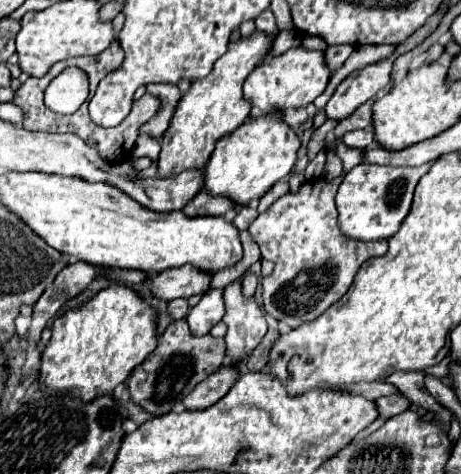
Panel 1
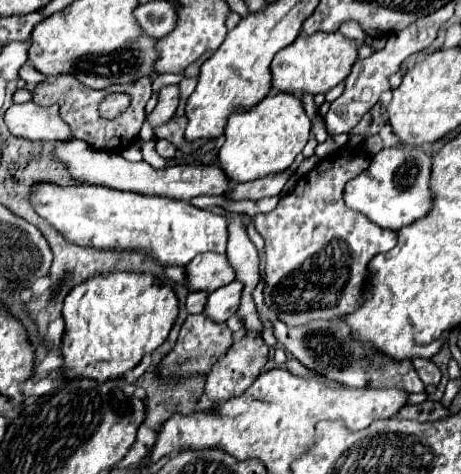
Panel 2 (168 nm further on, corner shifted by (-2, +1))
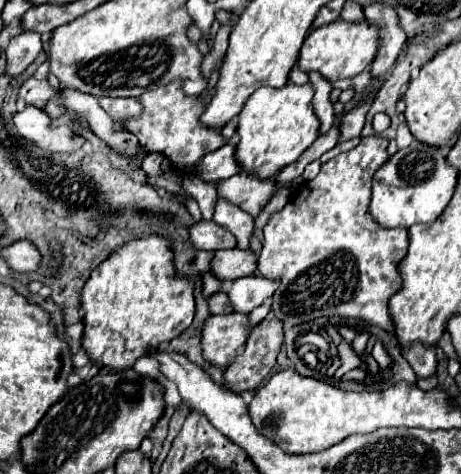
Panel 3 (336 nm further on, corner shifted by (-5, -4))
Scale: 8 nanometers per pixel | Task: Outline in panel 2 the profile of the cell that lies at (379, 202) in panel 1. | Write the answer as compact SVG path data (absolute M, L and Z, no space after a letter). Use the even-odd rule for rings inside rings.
M429 145L411 147L407 149L407 153L397 147L383 149L381 153L371 157L371 165L361 175L357 175L345 185L343 199L349 209L363 213L375 225L399 231L401 227L407 227L413 221L421 219L431 209L429 175L431 175ZM407 159L409 159L409 175L407 175Z

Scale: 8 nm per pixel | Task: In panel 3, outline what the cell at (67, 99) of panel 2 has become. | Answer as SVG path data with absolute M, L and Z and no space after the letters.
M102 98L100 106L112 116L112 120L116 122L116 126L122 130L120 118L132 118L138 116L142 106L136 98Z

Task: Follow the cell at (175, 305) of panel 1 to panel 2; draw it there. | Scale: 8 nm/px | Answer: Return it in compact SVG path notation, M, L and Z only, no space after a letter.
M203 291L189 293L187 303L185 303L185 311L187 313L201 313L203 305L205 305L205 299L207 299L207 293L203 293Z

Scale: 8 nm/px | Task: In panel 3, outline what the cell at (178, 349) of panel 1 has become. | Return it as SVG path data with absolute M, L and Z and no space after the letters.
M248 314L210 316L202 332L204 358L216 366L234 362L238 350L246 344L250 328Z

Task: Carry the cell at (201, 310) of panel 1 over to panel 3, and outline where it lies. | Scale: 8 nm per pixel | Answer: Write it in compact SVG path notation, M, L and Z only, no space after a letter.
M262 274L244 276L240 280L232 282L232 288L228 290L230 302L236 312L250 312L256 306L260 306L266 298L270 298L276 292L278 282L264 278Z

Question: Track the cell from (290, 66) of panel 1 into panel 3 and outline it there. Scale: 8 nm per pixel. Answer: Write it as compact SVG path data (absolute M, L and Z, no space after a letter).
M362 18L360 22L336 20L336 22L324 24L310 32L310 36L302 44L298 66L304 72L318 70L330 82L334 82L338 78L354 78L362 70L366 70L368 64L374 60L374 56L378 52L378 42L380 42L378 24L372 24L366 18Z

